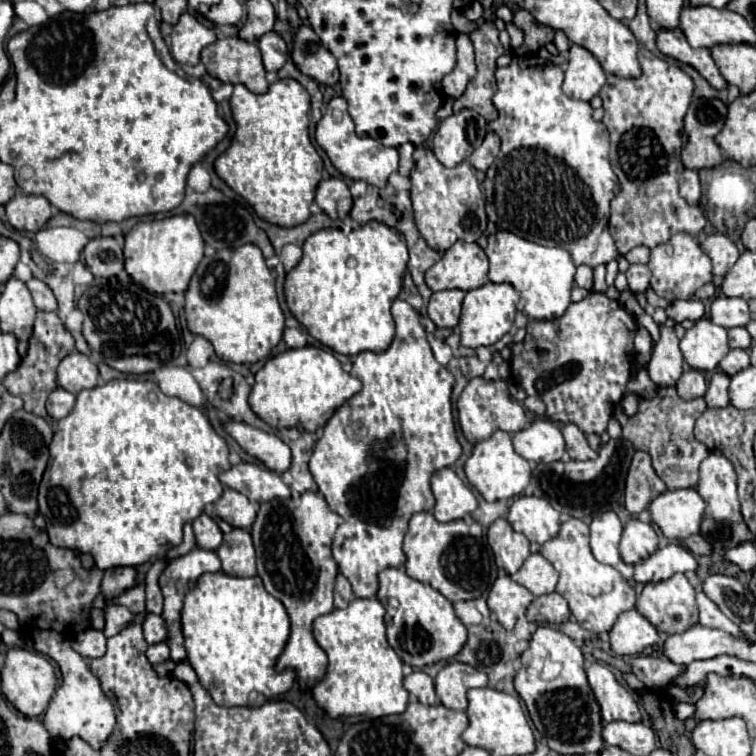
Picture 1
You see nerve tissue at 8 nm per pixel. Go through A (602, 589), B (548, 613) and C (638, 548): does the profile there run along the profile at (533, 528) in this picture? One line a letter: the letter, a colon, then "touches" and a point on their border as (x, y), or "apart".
A: touches (554, 536)
B: apart
C: apart

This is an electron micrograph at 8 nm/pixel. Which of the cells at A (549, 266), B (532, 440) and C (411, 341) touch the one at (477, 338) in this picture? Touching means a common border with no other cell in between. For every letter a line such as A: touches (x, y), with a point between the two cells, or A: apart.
A: touches (512, 287)
B: apart
C: apart

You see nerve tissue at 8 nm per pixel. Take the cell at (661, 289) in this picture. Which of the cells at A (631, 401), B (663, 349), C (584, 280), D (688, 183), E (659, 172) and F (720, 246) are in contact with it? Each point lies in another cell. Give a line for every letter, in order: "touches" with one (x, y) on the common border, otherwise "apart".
A: apart
B: apart
C: apart
D: apart
E: touches (673, 235)
F: touches (708, 257)

